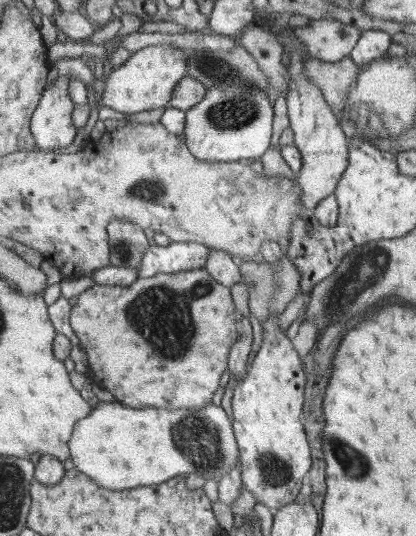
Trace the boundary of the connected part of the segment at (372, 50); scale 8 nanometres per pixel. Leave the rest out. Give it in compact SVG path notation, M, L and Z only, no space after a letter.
M362 30L357 39L357 45L351 53L351 57L361 68L369 61L386 55L387 47L391 43L391 37L381 30Z

